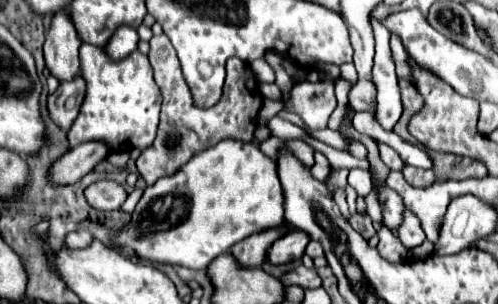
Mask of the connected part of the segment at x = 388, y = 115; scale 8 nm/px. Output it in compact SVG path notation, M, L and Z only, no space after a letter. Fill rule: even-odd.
M371 17L371 25L375 33L375 59L371 71L371 81L377 89L375 117L385 131L391 131L401 115L401 97L395 75L395 63L391 59L391 49L389 49L389 31L375 17Z

